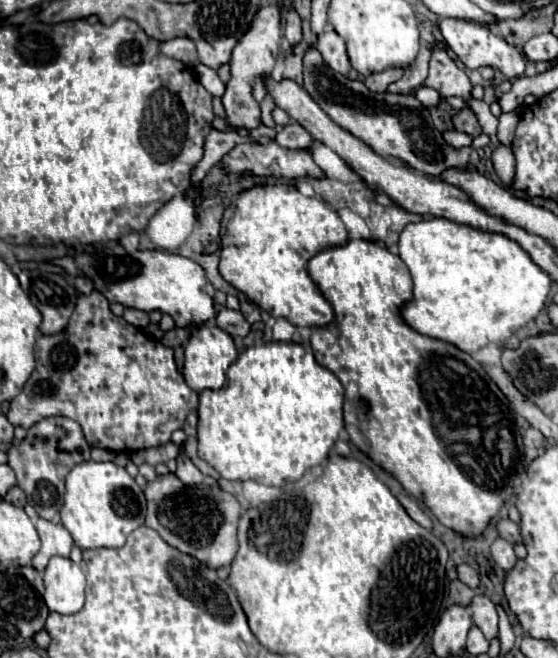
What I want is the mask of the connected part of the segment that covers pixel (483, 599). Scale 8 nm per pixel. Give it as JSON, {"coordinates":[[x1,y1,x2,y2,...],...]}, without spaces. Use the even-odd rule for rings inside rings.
{"coordinates":[[476,596,470,604,472,620,476,620,476,626,482,630,486,640,492,640,498,636,498,614,488,596]]}

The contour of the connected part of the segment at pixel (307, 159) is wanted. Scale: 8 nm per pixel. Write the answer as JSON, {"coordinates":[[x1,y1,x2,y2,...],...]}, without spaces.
{"coordinates":[[276,140,268,142,266,146,260,144,238,144,234,146,224,158,222,164,228,172,252,172,256,176,278,176,278,178,302,178,302,176,324,176,324,172,314,164,312,156,308,150,290,150,290,148,282,148,280,144,276,144]]}

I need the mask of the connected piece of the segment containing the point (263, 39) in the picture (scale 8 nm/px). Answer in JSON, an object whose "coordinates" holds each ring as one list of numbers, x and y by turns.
{"coordinates":[[262,6,258,10,258,16,254,18,254,24,246,32,246,36,236,44,230,60,230,80,226,82,226,92,222,96,222,104,226,108,226,126,230,128,258,128,260,126,260,104,252,96,254,82,270,76,272,68,278,58,278,44,282,40,282,28,280,28,280,16,278,8]]}

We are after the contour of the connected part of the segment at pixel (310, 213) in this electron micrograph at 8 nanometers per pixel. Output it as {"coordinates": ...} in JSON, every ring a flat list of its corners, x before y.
{"coordinates":[[264,184,252,186,238,194,234,202,224,210,222,216,222,254,220,254,220,274,236,290,248,296,256,306,266,310,276,318,286,318,294,326,326,326,332,322,334,312,326,298,320,294,312,282,306,262,324,248,346,244,348,232,338,216,338,212,326,204,320,196,302,196,290,184]]}

